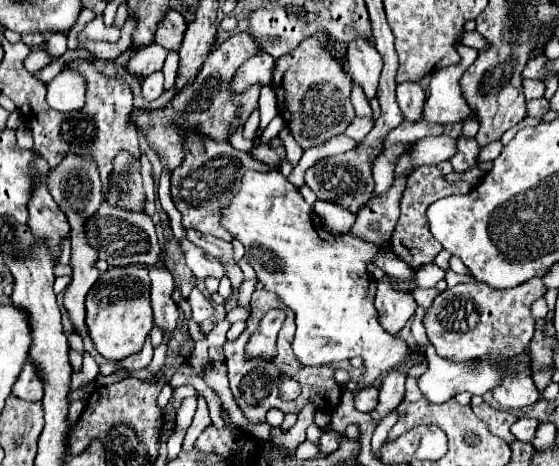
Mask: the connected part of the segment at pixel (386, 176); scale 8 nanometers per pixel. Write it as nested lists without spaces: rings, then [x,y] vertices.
[[[402,144],[382,152],[380,160],[374,164],[374,168],[372,168],[372,172],[374,172],[374,196],[372,198],[384,196],[388,192],[388,188],[392,186],[392,182],[394,182],[394,178],[392,178],[392,170],[394,170],[392,162],[400,152],[402,152]]]

